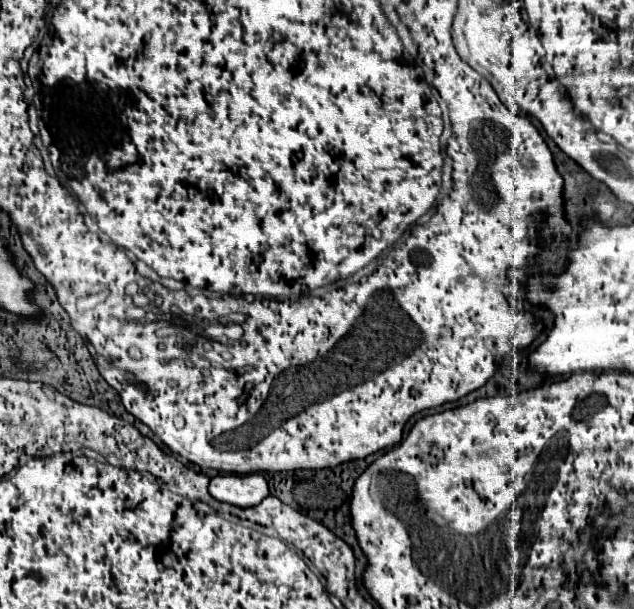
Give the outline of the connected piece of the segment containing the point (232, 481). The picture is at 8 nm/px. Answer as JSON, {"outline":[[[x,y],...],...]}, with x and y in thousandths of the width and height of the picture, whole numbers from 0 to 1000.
{"outline":[[[410,777],[391,780],[341,780],[331,787],[331,813],[341,823],[363,829],[407,829],[416,816],[426,813],[423,793]]]}

